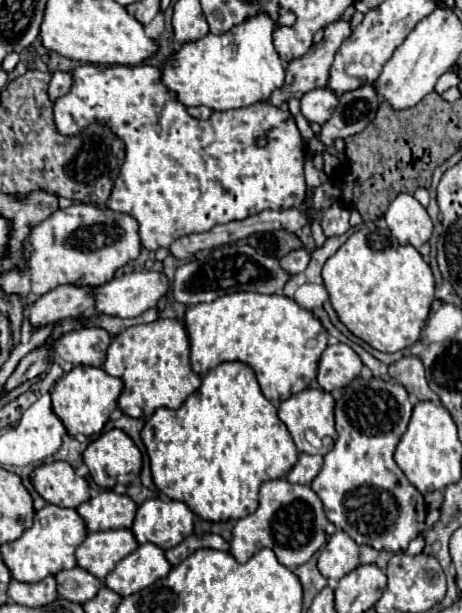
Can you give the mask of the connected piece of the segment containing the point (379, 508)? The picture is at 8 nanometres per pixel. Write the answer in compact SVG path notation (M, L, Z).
M355 378L347 386L333 392L335 398L335 428L337 442L329 454L325 454L325 462L321 472L313 478L311 488L321 498L325 506L327 518L341 530L345 530L357 544L373 546L375 550L387 552L405 552L411 538L423 534L425 530L425 502L423 496L409 484L405 474L393 460L395 446L403 432L407 430L407 422L411 418L411 402L409 394L401 384L391 384L381 378Z

